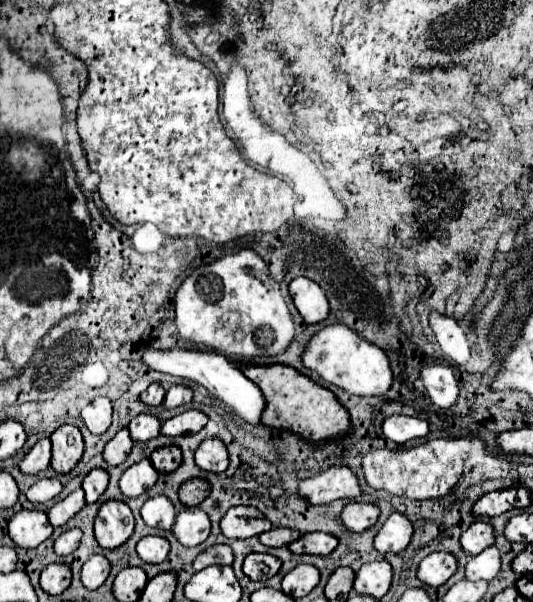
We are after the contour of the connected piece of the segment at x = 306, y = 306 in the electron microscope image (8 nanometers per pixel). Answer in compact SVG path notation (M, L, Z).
M297 277L289 283L289 293L297 311L307 323L319 323L329 315L329 303L325 299L325 293L315 281L307 277Z

